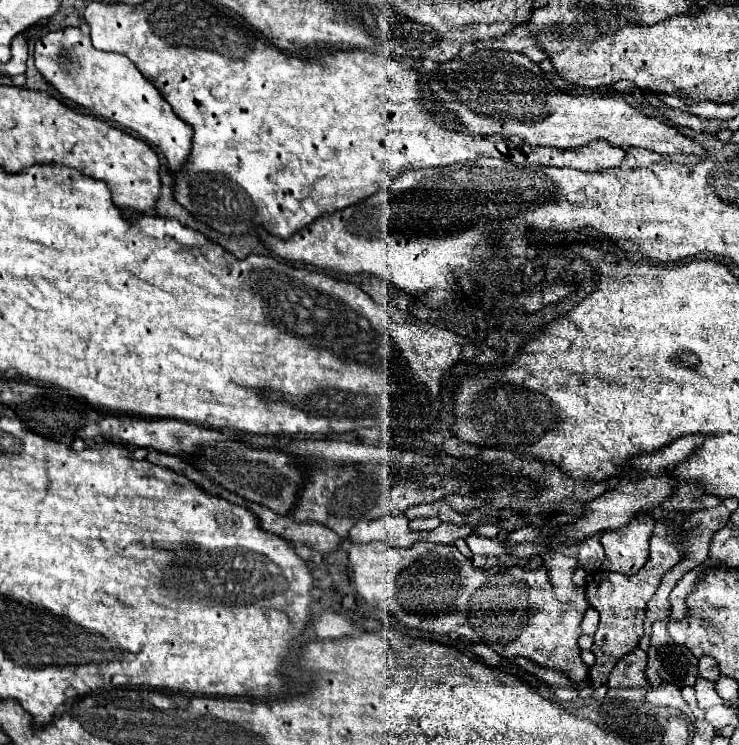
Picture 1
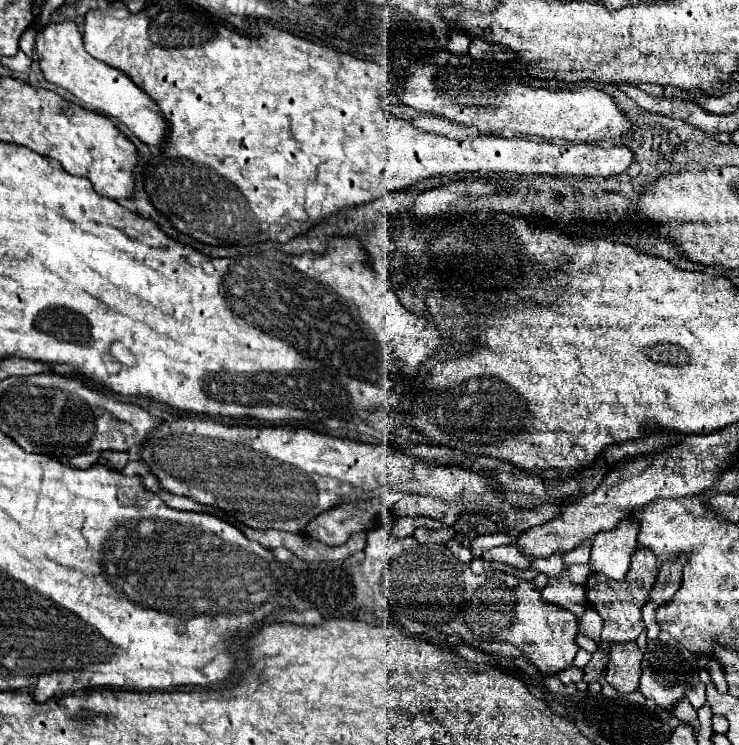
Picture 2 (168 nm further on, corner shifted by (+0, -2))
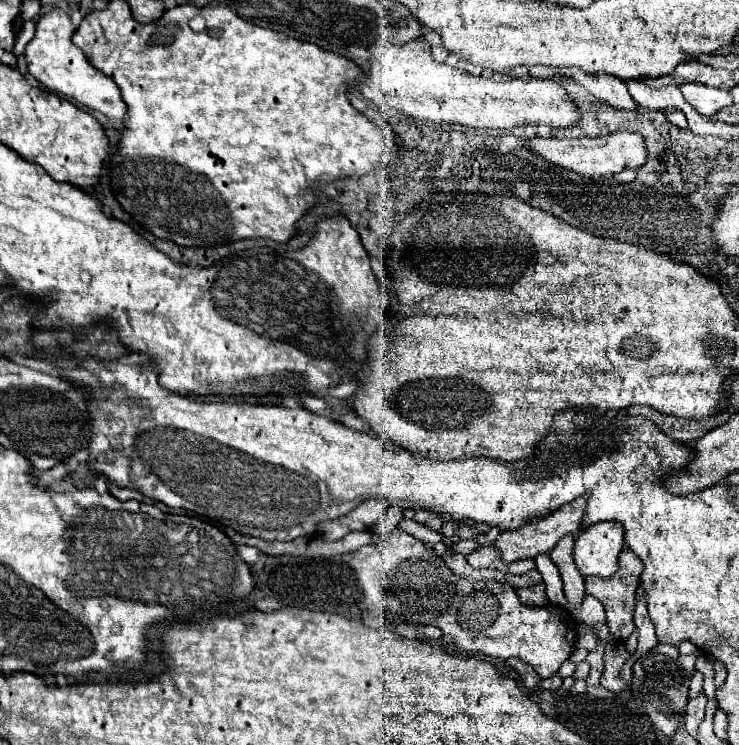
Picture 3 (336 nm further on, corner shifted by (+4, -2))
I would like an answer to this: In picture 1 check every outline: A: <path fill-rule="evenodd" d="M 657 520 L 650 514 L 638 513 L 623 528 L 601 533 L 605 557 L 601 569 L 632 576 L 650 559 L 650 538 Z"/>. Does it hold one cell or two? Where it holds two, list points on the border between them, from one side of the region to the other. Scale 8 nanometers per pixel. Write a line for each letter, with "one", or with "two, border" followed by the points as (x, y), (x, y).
A: one

